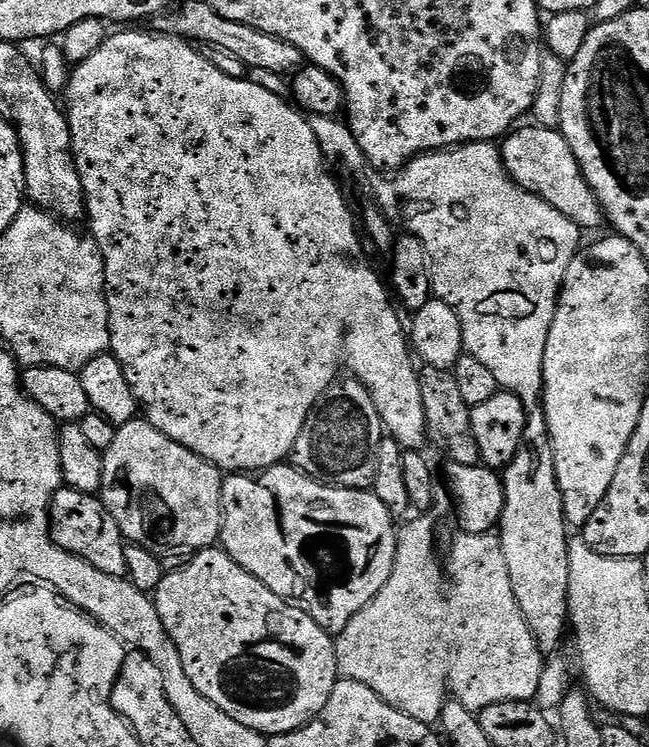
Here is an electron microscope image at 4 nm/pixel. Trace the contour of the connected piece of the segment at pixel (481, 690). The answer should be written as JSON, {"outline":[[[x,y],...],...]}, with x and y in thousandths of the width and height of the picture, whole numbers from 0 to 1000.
{"outline":[[[647,688],[629,703],[615,708],[610,719],[610,746],[607,763],[601,763],[601,774],[586,794],[569,806],[545,827],[539,827],[539,838],[516,853],[518,898],[529,909],[558,913],[558,918],[570,918],[576,929],[582,929],[619,956],[632,956],[632,961],[644,961],[644,967],[670,971],[676,965],[686,942],[695,930],[712,940],[724,952],[738,956],[749,945],[761,945],[761,940],[781,937],[814,937],[817,932],[817,910],[814,916],[814,862],[817,867],[817,847],[810,838],[810,827],[804,827],[804,817],[798,817],[798,806],[792,801],[792,790],[786,784],[786,763],[780,763],[780,747],[773,742],[773,726],[764,715],[730,715],[710,711],[709,719],[696,728],[690,739],[690,772],[678,767],[678,755],[672,751],[672,739],[666,735],[664,689]]]}

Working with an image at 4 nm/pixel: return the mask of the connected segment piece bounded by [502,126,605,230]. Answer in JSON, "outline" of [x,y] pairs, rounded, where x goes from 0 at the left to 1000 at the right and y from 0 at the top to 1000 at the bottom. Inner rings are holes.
{"outline":[[[797,170],[773,193],[777,225],[789,236],[789,242],[804,249],[804,254],[834,262],[847,276],[854,276],[854,281],[872,286],[878,297],[884,297],[897,308],[929,301],[931,282],[915,254],[909,254],[909,249],[900,242],[891,212],[884,212],[884,201],[878,201],[878,190],[872,190],[869,181],[855,170],[807,170]]]}

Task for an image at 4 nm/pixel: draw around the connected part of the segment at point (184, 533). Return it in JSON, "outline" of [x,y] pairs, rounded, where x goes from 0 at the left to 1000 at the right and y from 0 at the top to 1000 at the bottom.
{"outline":[[[220,560],[183,569],[176,592],[169,592],[157,609],[160,628],[151,663],[163,683],[176,688],[176,699],[182,699],[197,728],[211,728],[242,742],[300,742],[337,724],[345,697],[342,651],[347,645],[337,627],[287,602],[287,597],[268,592],[268,586],[256,586],[250,576]]]}

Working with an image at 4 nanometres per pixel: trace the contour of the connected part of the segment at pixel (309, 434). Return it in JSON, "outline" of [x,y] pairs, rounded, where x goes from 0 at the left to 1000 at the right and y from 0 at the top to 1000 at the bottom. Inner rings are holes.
{"outline":[[[536,501],[519,506],[487,534],[487,542],[471,560],[465,581],[459,581],[453,621],[495,648],[510,648],[513,653],[567,656],[579,645],[582,602],[593,586],[592,566],[576,544],[576,533],[558,510]]]}

